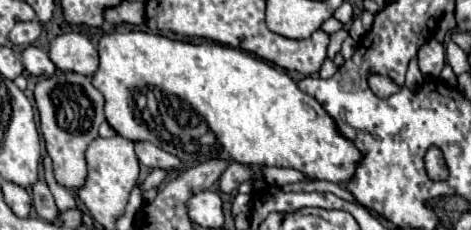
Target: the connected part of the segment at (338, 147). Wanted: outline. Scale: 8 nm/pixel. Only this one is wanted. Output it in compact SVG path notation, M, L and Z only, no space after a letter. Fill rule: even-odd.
M113 32L103 34L97 44L99 66L91 76L93 86L105 96L105 118L111 128L133 142L151 142L175 154L185 166L223 158L241 164L283 166L307 174L311 180L347 182L357 166L357 150L337 134L333 120L321 104L301 92L297 84L265 60L215 42L183 42L151 32Z

